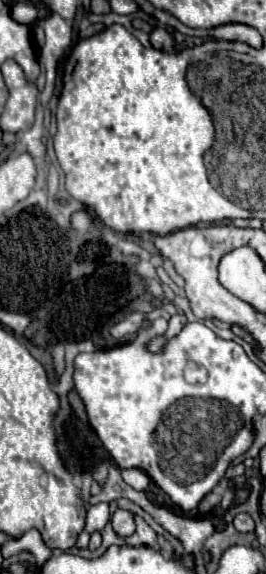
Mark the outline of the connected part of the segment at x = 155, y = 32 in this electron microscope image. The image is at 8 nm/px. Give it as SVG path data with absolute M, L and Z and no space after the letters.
M156 27L152 29L150 33L150 43L160 49L160 51L172 51L174 49L174 43L172 43L172 37L170 33L166 31L166 27Z

